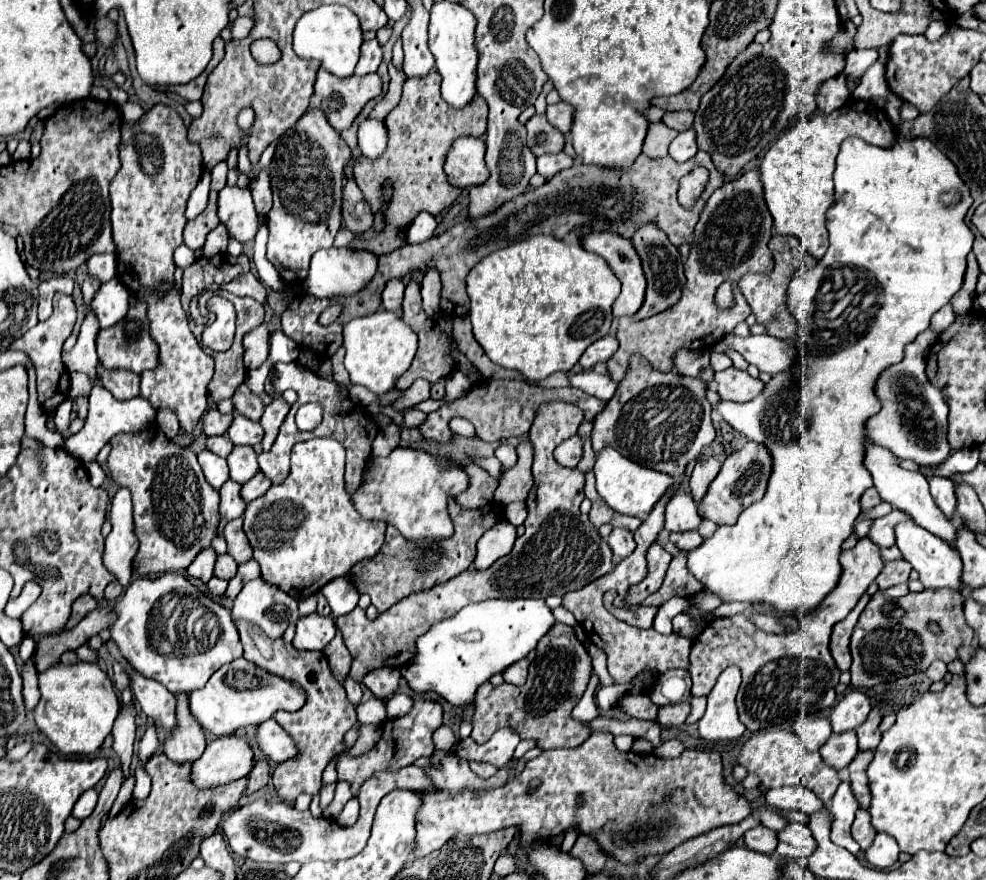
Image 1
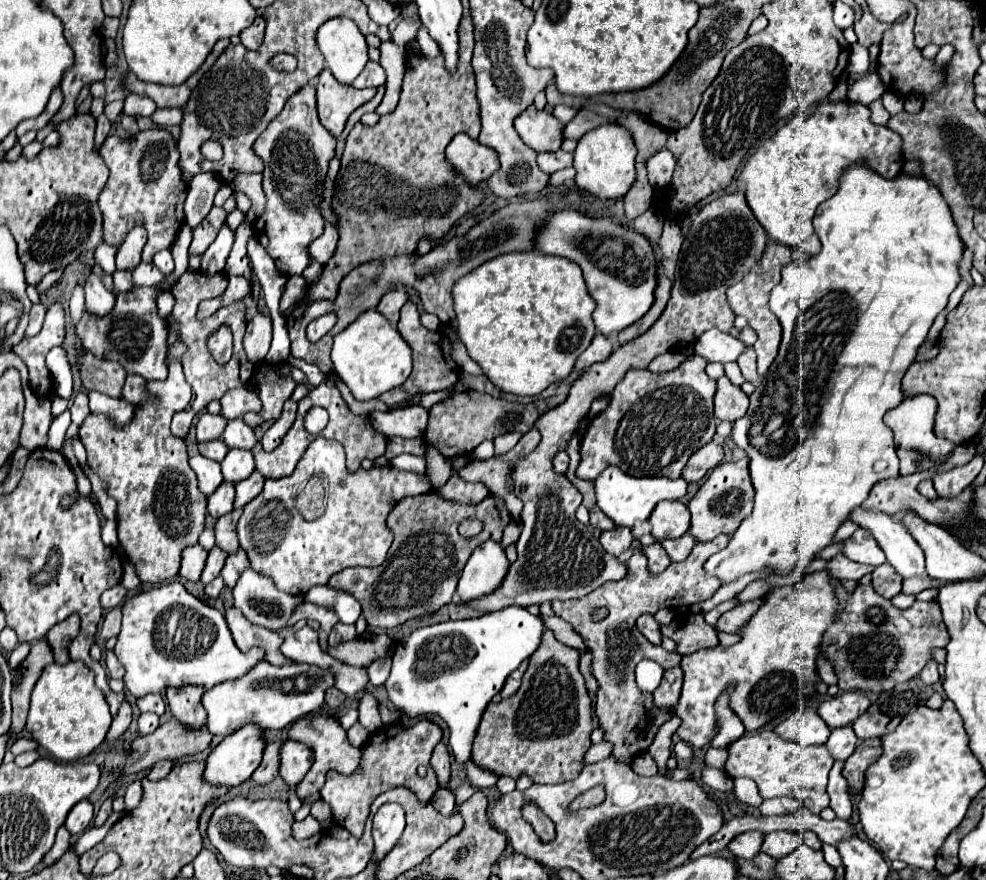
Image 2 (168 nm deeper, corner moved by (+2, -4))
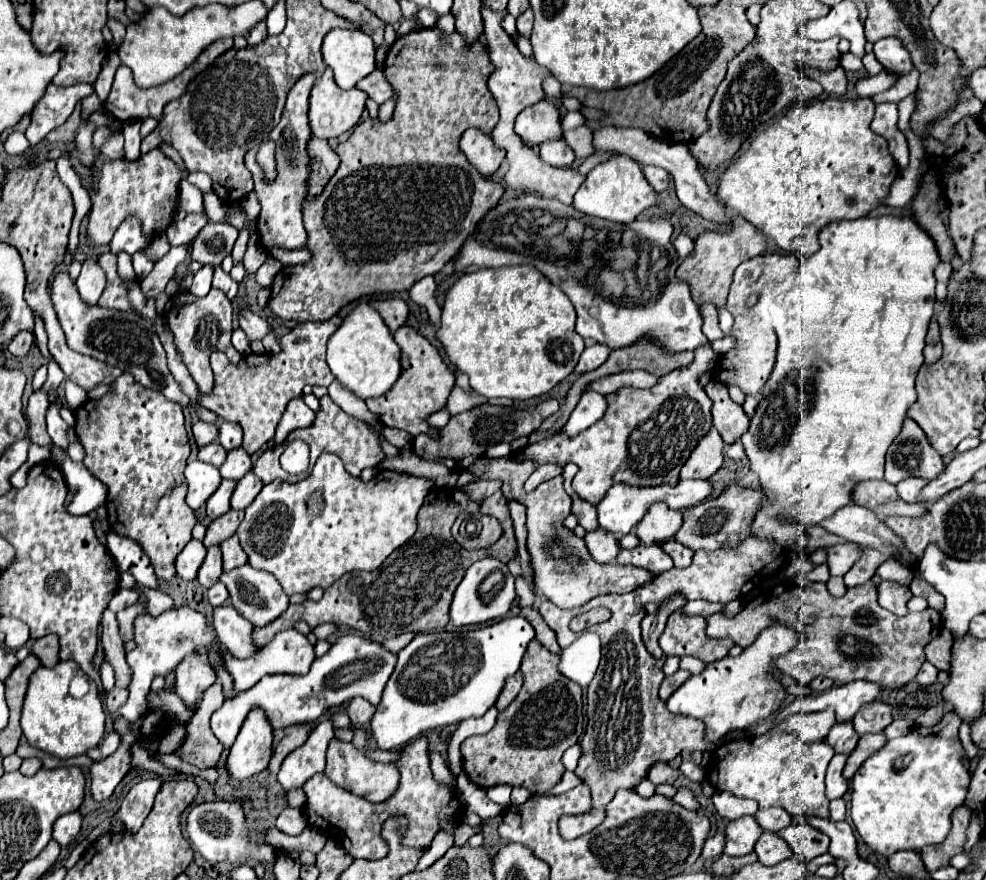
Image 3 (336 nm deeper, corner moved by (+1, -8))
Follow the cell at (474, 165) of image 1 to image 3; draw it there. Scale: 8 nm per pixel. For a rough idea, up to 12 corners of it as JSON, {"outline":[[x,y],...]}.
{"outline":[[477,129],[459,147],[483,177],[491,177],[505,151]]}

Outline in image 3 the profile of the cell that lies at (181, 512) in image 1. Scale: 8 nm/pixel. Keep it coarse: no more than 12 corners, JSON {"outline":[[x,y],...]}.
{"outline":[[127,373],[75,411],[109,525],[159,581],[197,523],[183,407]]}

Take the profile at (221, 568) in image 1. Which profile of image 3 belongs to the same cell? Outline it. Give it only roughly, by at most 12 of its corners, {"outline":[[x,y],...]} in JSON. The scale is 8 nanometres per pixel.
{"outline":[[209,547],[197,581],[211,587],[219,581],[221,551]]}

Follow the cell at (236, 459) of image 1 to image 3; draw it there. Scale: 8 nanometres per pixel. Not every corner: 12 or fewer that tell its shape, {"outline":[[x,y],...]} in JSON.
{"outline":[[243,447],[227,453],[221,477],[239,481],[251,469]]}

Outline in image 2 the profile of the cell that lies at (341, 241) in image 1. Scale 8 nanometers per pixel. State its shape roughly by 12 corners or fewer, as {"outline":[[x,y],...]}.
{"outline":[[326,223],[324,233],[308,245],[314,263],[330,259],[338,229]]}

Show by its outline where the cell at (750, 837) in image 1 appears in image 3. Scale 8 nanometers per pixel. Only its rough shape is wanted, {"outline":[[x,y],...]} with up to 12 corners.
{"outline":[[755,817],[727,825],[723,853],[741,857],[753,851],[763,829]]}

